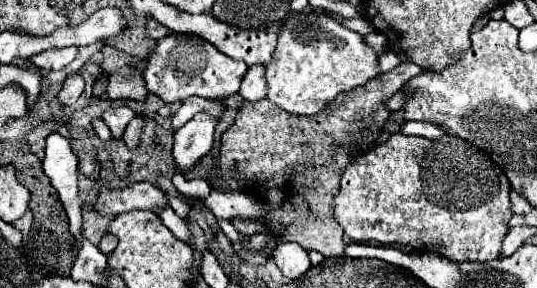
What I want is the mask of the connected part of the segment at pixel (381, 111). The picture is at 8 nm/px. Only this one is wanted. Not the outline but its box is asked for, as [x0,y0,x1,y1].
[210,62,422,266]

